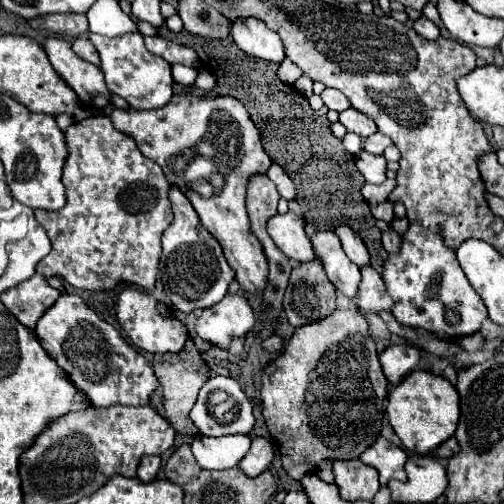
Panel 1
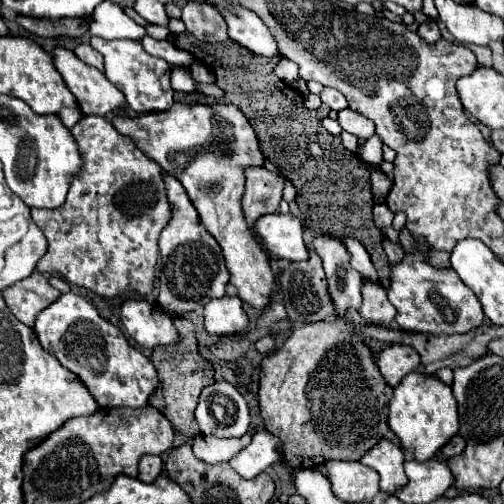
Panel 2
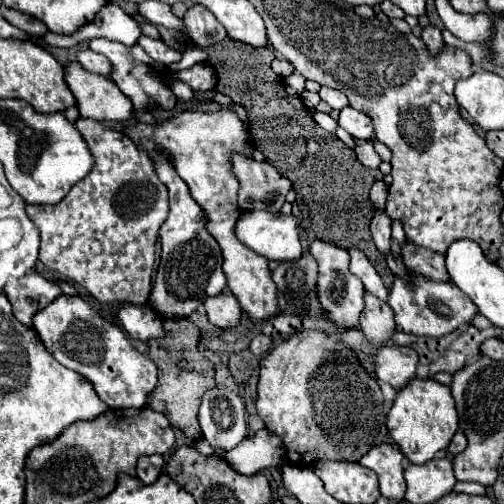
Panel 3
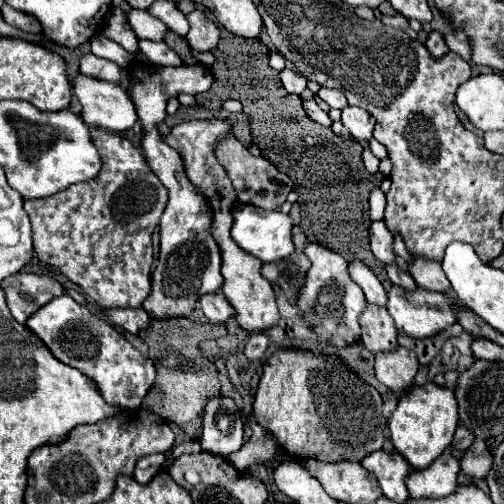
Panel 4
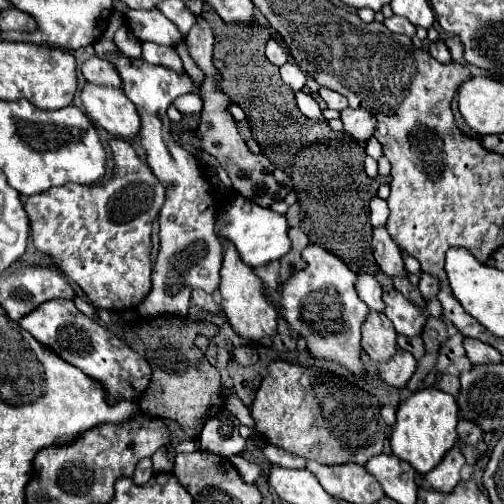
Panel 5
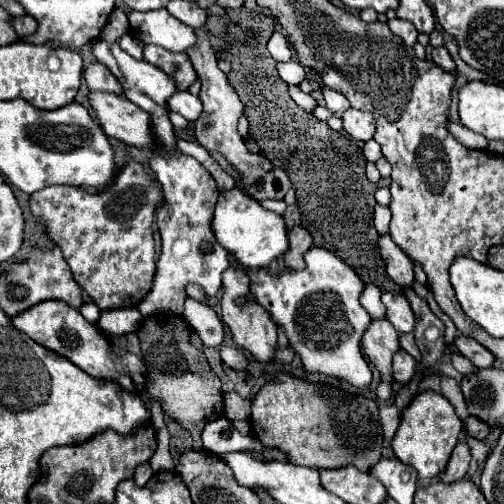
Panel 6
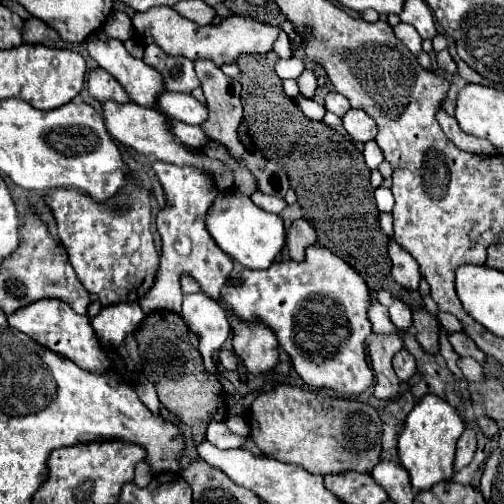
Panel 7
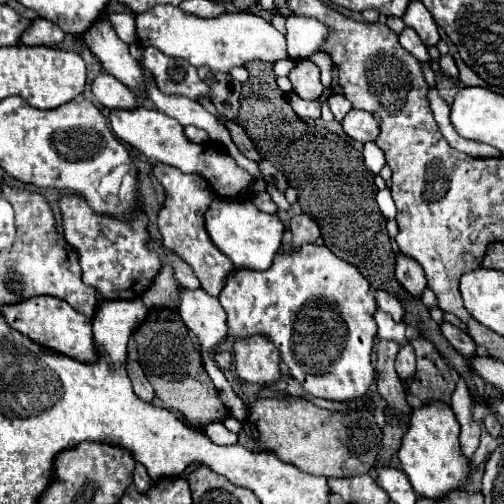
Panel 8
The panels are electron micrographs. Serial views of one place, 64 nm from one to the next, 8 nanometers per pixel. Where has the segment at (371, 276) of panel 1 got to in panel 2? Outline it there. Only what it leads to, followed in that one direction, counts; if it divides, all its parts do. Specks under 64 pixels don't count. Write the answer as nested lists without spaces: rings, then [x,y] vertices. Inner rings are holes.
[[[364,280],[362,286],[362,308],[360,308],[360,316],[364,318],[364,322],[372,322],[372,324],[382,324],[382,326],[390,326],[394,320],[394,308],[386,298],[386,290],[382,286],[376,284],[368,284]]]

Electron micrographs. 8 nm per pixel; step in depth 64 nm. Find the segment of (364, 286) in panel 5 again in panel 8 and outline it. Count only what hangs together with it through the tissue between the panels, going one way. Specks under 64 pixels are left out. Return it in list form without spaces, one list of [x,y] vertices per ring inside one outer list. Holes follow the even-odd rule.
[[[376,310],[376,316],[374,316],[376,324],[378,324],[378,336],[382,340],[394,340],[398,344],[408,344],[408,338],[406,338],[406,324],[404,322],[396,322],[392,316],[388,316],[386,312],[382,310]]]

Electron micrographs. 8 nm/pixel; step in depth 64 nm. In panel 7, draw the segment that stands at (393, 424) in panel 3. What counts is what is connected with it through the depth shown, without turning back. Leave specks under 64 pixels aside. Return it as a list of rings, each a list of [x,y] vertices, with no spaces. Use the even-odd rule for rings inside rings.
[[[424,396],[408,414],[402,432],[398,434],[398,456],[402,466],[408,470],[414,490],[424,492],[440,482],[454,478],[454,454],[456,442],[464,432],[464,422],[454,406],[438,396]]]

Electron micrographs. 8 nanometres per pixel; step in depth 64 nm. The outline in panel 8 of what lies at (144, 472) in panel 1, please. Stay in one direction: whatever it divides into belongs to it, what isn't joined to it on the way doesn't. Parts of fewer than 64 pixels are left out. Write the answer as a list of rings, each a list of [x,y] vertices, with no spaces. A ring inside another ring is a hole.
[[[136,464],[134,484],[136,484],[136,490],[138,490],[140,494],[146,494],[146,492],[150,490],[150,486],[152,486],[152,480],[150,480],[150,476],[148,476],[148,472],[144,470],[142,464]]]

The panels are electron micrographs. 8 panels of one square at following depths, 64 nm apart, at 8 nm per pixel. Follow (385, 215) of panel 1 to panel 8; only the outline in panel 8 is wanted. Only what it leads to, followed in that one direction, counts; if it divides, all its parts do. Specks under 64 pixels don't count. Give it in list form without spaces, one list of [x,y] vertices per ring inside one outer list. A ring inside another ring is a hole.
[[[398,254],[398,258],[396,258],[396,280],[414,298],[420,298],[424,288],[426,288],[426,280],[424,280],[422,268],[414,260],[408,260],[408,256],[404,256],[404,254]]]

